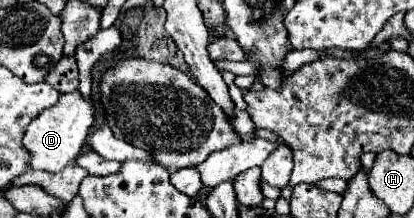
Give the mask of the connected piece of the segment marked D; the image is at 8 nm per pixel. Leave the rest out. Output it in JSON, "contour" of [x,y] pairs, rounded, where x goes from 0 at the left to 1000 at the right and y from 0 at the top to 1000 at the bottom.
{"contour":[[[171,422],[171,431],[152,431],[138,468],[138,486],[123,486],[114,505],[104,505],[70,578],[65,606],[56,624],[56,670],[70,697],[70,771],[75,780],[109,780],[109,789],[143,789],[152,780],[162,752],[171,752],[200,661],[205,633],[215,624],[215,596],[225,587],[225,523],[229,523],[229,486],[220,450],[200,450],[191,422]]]}

